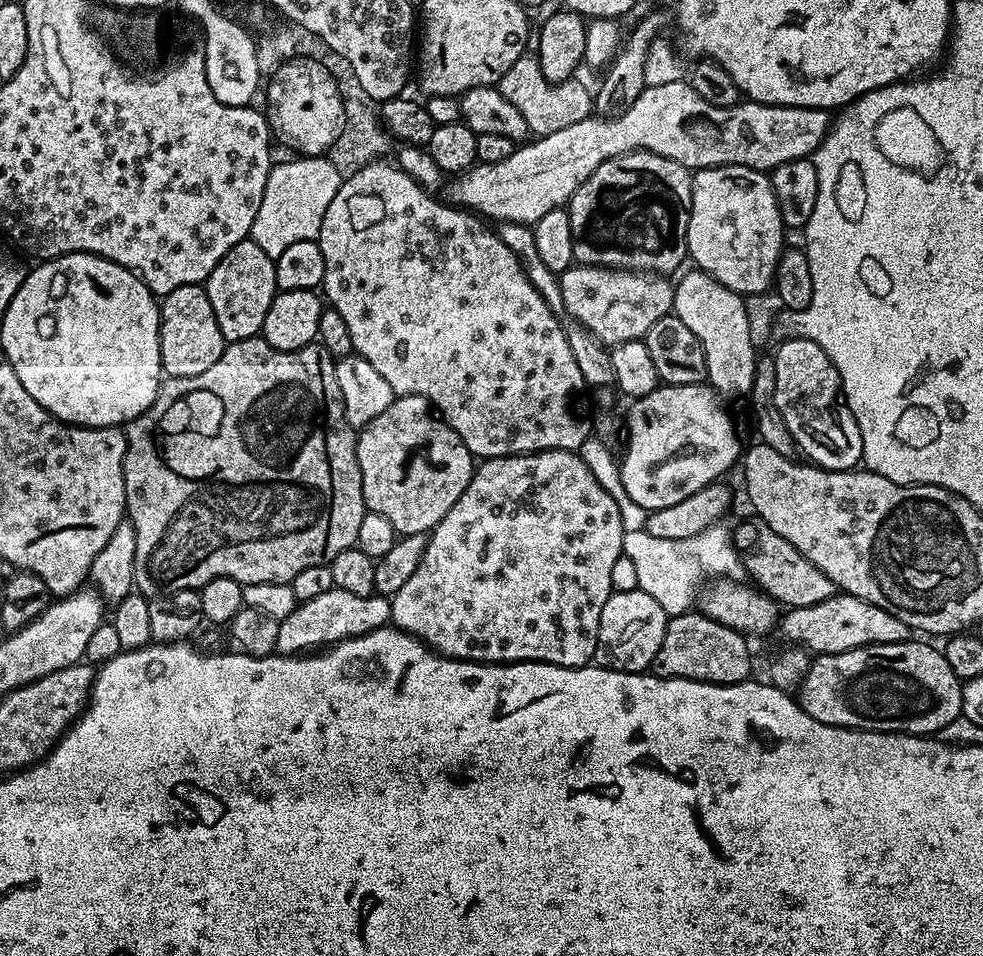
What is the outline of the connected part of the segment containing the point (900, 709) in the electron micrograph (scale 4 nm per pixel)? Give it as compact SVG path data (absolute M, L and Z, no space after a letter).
M909 638L893 644L871 644L854 650L846 650L842 654L817 655L811 661L808 672L798 687L798 699L802 710L810 714L810 718L818 718L818 722L826 722L835 728L859 728L866 732L904 732L908 736L931 737L939 733L942 726L954 722L954 718L962 715L962 681L956 677L954 670L950 670L950 662L946 662L943 651L932 644L923 644L920 640Z

